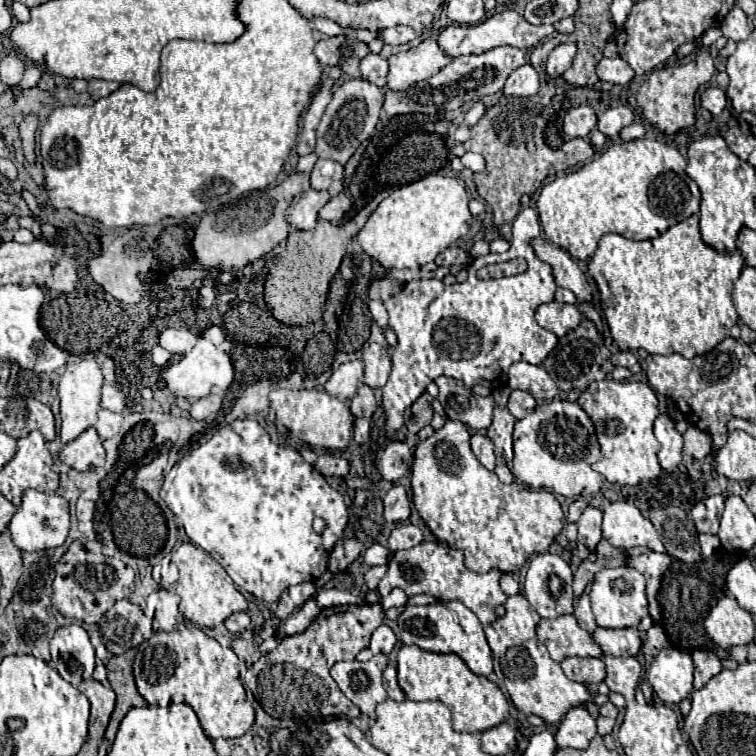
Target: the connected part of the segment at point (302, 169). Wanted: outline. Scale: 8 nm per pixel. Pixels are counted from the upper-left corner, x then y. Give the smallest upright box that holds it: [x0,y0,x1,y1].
[296,153,318,173]

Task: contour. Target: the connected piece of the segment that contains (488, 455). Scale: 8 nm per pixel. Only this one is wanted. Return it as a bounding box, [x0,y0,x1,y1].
[470,433,496,471]

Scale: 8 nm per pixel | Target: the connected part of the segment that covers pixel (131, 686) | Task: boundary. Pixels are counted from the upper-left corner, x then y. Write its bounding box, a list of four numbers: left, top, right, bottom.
[104,651,148,744]

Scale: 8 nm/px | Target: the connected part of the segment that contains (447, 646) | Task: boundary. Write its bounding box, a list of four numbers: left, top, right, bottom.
[398,601,492,675]

